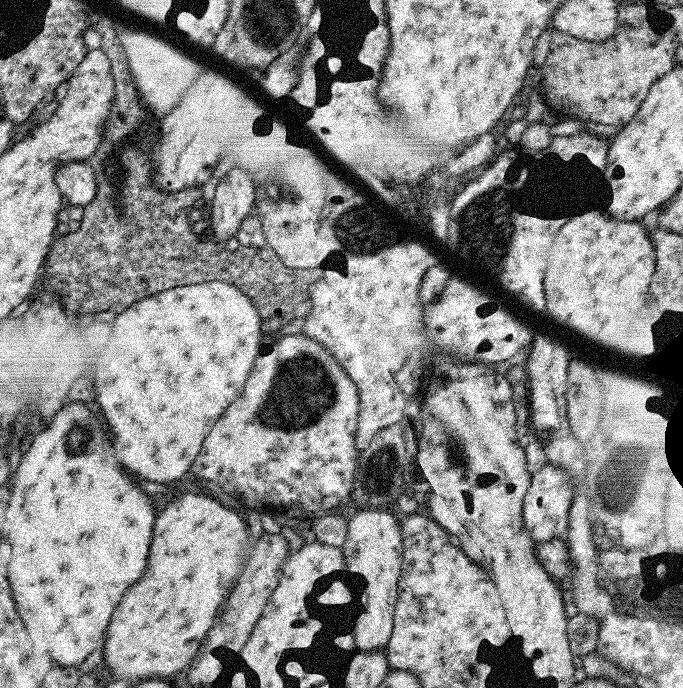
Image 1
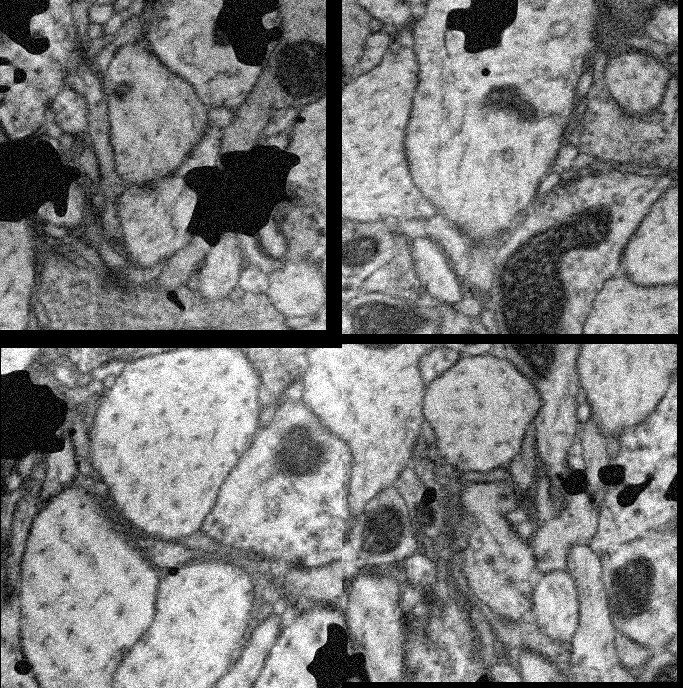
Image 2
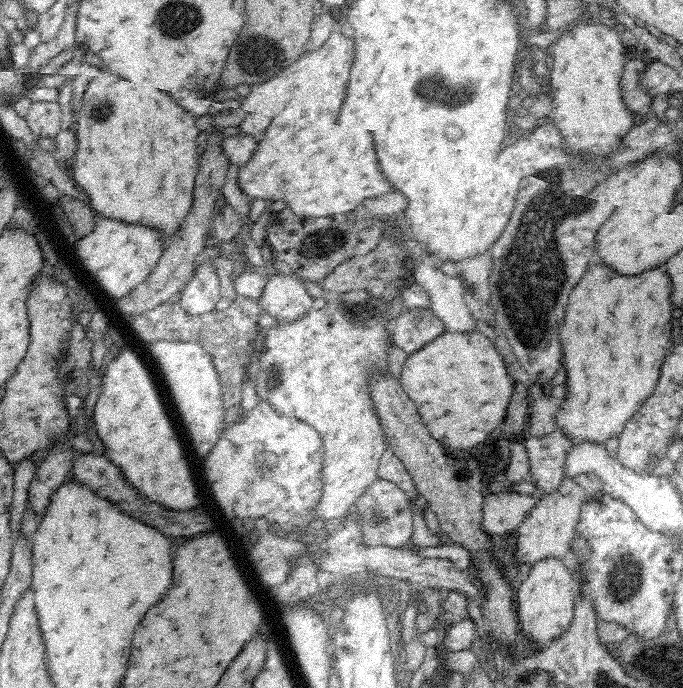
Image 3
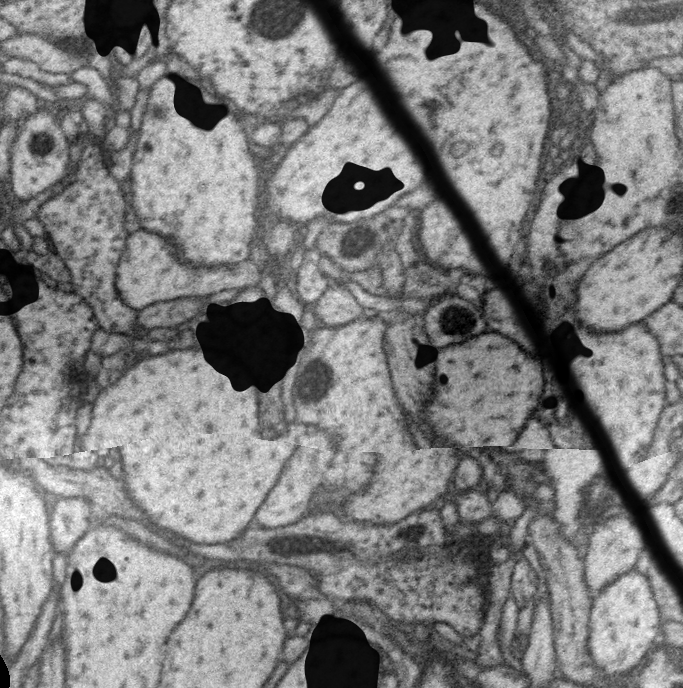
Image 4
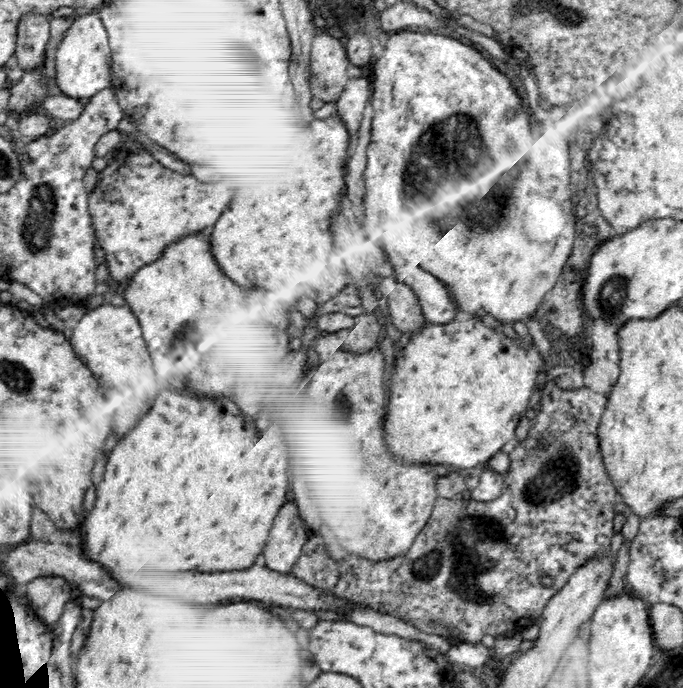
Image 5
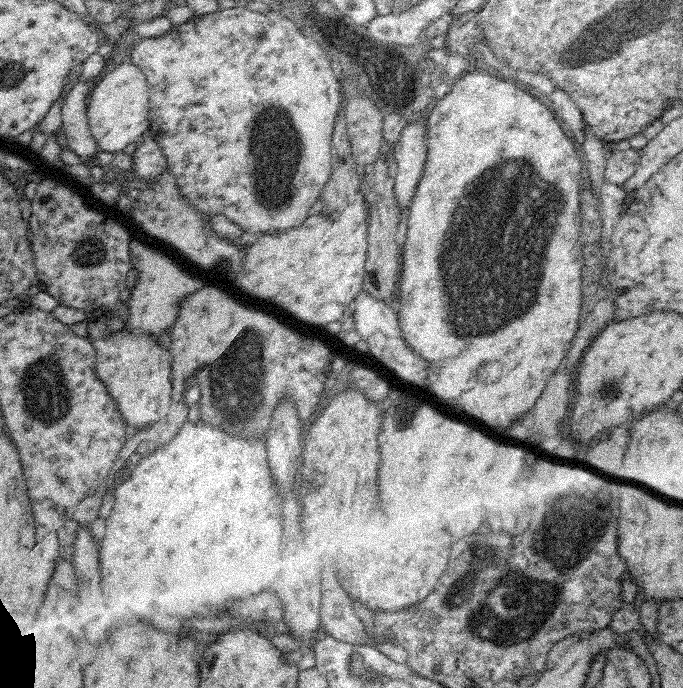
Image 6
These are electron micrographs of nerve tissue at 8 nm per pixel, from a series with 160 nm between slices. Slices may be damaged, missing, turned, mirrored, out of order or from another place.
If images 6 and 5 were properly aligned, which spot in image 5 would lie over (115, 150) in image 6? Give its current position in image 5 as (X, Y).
(80, 100)

